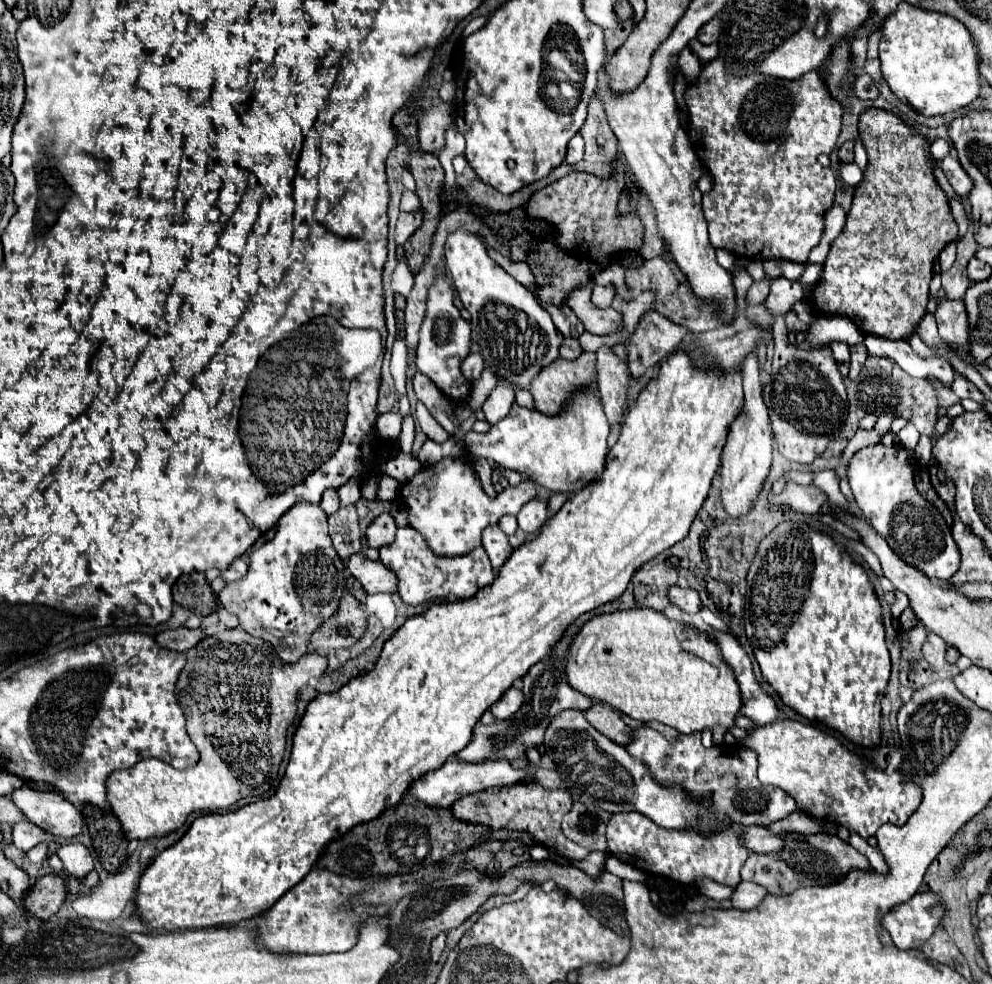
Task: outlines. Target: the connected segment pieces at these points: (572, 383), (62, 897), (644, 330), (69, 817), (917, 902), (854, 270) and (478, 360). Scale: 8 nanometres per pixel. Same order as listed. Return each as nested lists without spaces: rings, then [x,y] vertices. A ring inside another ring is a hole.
[[[582,353],[574,361],[556,359],[546,371],[540,371],[530,383],[534,409],[544,415],[556,415],[578,387],[594,383],[596,353]]]
[[[46,875],[32,883],[30,893],[24,897],[28,907],[28,917],[36,917],[46,921],[50,915],[58,913],[62,903],[66,901],[66,881],[60,875]]]
[[[654,309],[646,311],[628,337],[628,369],[632,377],[644,375],[654,363],[666,359],[686,335],[686,327],[670,323],[670,319],[658,315]]]
[[[24,785],[16,789],[10,799],[28,821],[54,837],[72,839],[82,831],[82,815],[56,791],[36,791]]]
[[[928,891],[916,893],[910,901],[896,905],[890,915],[882,919],[882,925],[898,949],[920,949],[934,933],[942,915],[944,907],[940,905],[940,897]]]
[[[870,107],[866,111],[860,113],[860,121],[858,121],[858,131],[860,131],[860,139],[868,151],[868,165],[864,169],[864,177],[862,181],[856,185],[854,189],[854,199],[852,199],[852,207],[846,215],[846,225],[842,229],[842,233],[834,239],[830,251],[828,251],[828,257],[822,265],[822,277],[820,281],[814,285],[814,289],[810,289],[804,297],[806,305],[812,309],[814,317],[828,317],[828,315],[840,315],[840,317],[846,317],[850,319],[864,335],[878,335],[878,337],[884,337],[884,339],[910,339],[914,335],[914,331],[918,329],[922,317],[926,315],[926,305],[930,301],[930,293],[928,293],[928,285],[930,285],[930,279],[934,275],[934,261],[938,259],[938,255],[942,253],[942,249],[946,247],[946,243],[954,241],[958,237],[958,225],[950,213],[950,205],[948,205],[948,199],[946,199],[946,193],[940,189],[940,185],[936,183],[934,175],[932,175],[932,163],[930,163],[930,153],[928,153],[928,147],[930,143],[918,135],[916,131],[912,131],[900,117],[896,117],[894,113],[890,111],[884,111],[884,109],[876,109],[876,107]]]
[[[470,353],[470,355],[462,361],[460,369],[462,369],[462,375],[464,375],[470,383],[474,383],[474,381],[480,377],[482,369],[484,369],[484,359],[482,359],[482,355],[480,355],[480,353]]]

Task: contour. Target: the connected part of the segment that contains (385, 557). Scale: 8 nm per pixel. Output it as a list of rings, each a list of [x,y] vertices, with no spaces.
[[[412,527],[398,529],[394,543],[380,549],[380,561],[396,573],[398,595],[406,605],[412,607],[446,597],[474,597],[482,587],[488,587],[494,581],[490,559],[486,559],[486,551],[482,547],[476,547],[474,551],[458,557],[438,557],[430,551],[426,539]]]

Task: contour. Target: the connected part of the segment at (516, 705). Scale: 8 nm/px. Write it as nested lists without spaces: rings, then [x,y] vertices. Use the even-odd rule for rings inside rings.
[[[510,687],[510,689],[490,707],[490,711],[492,711],[492,715],[494,715],[496,719],[510,719],[510,717],[520,709],[520,705],[522,705],[522,691],[516,689],[516,687]]]

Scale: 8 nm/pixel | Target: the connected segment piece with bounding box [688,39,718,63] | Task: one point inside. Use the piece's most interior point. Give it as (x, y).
(706, 52)

